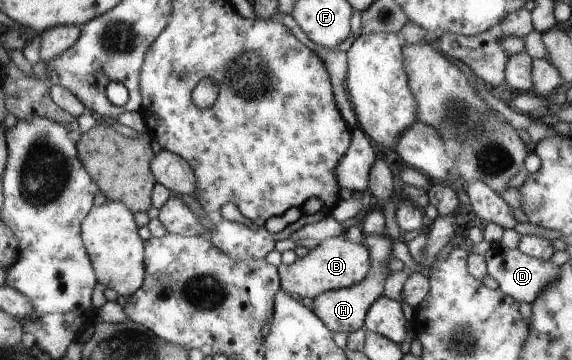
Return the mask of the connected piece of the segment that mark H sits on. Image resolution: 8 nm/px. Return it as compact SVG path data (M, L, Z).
M363 232L361 242L370 251L372 260L371 270L367 276L355 285L343 289L326 291L312 299L314 301L312 310L315 311L315 313L323 319L323 322L333 331L352 334L355 330L364 328L366 316L367 313L370 312L371 306L386 292L387 278L392 272L388 268L388 262L395 259L394 255L392 255L392 241L393 240L386 233Z

